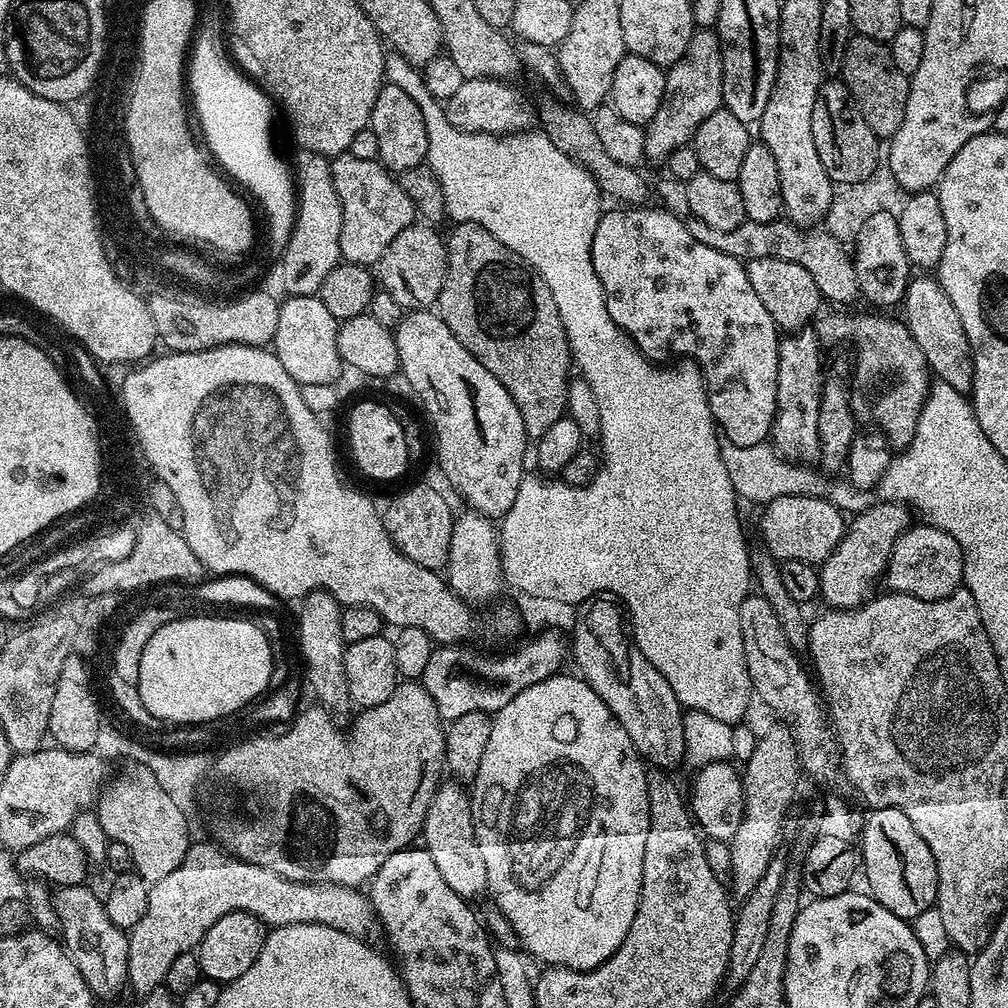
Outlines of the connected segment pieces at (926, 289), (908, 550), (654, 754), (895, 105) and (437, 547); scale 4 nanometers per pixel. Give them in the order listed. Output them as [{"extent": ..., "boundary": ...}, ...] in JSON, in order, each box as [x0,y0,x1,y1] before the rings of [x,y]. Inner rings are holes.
[{"extent":[902,274,974,394],"boundary":[[[920,274],[909,279],[908,293],[902,301],[903,323],[908,325],[914,342],[918,342],[918,350],[922,350],[926,358],[929,373],[939,383],[954,386],[954,390],[965,394],[971,393],[974,386],[974,358],[970,338],[966,338],[966,326],[962,326],[962,318],[958,318],[958,310],[954,310],[954,302],[950,302],[946,290],[942,290],[939,279],[932,277],[931,280],[928,276],[931,275]]]},{"extent":[886,523,964,600],"boundary":[[[917,523],[898,538],[888,559],[886,581],[893,592],[908,592],[923,600],[944,600],[961,587],[964,579],[964,555],[956,539],[941,528]]]},{"extent":[570,598,684,770],"boundary":[[[588,598],[575,612],[570,656],[580,667],[579,675],[610,706],[614,718],[622,722],[622,730],[630,734],[634,746],[649,765],[668,770],[671,764],[680,764],[684,759],[682,706],[674,690],[670,690],[670,682],[654,670],[632,639],[621,605],[612,598]]]},{"extent":[842,35,909,138],"boundary":[[[853,35],[844,51],[842,79],[858,110],[862,110],[866,126],[870,126],[870,130],[874,130],[878,138],[890,138],[894,135],[898,126],[902,126],[902,116],[906,114],[909,77],[904,76],[898,66],[894,66],[894,58],[890,54],[888,44],[883,40]]]},{"extent":[382,484,454,570],"boundary":[[[416,484],[413,488],[398,493],[389,502],[388,509],[383,509],[382,515],[392,543],[399,552],[406,554],[406,558],[418,562],[418,566],[433,570],[443,569],[447,565],[454,511],[438,489],[431,488],[428,484]]]}]

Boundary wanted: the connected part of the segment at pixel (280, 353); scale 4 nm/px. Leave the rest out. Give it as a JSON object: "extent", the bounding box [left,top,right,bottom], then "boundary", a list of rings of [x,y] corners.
{"extent":[274,295,342,384],"boundary":[[[319,295],[288,296],[278,310],[278,330],[274,351],[286,374],[302,384],[336,384],[342,361],[338,350],[338,322],[326,310]]]}

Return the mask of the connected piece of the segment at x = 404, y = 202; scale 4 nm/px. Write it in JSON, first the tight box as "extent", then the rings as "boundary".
{"extent":[330,154,416,265],"boundary":[[[341,154],[331,157],[330,163],[334,190],[338,190],[338,202],[342,206],[341,257],[349,264],[379,265],[394,238],[397,238],[402,230],[414,224],[416,208],[410,202],[410,198],[406,198],[406,190],[402,190],[399,179],[389,172],[379,159],[367,160],[366,158],[354,158],[351,154]]]}

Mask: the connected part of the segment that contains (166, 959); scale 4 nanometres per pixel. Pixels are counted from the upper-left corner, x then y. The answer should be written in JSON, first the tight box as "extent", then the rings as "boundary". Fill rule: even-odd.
{"extent":[127,843,378,998],"boundary":[[[193,843],[189,847],[186,858],[166,878],[155,881],[148,890],[146,914],[142,914],[142,922],[138,922],[127,933],[128,938],[128,982],[127,987],[143,998],[148,992],[163,985],[166,970],[174,963],[174,958],[183,952],[199,949],[202,938],[222,914],[231,912],[249,912],[266,926],[281,928],[291,924],[325,924],[334,930],[342,930],[342,934],[350,934],[354,938],[367,941],[372,931],[377,931],[378,921],[372,908],[372,901],[360,888],[347,888],[337,884],[303,884],[290,882],[290,878],[282,878],[282,874],[274,874],[274,870],[266,870],[262,866],[254,866],[250,862],[240,860],[223,847],[212,844]]]}

